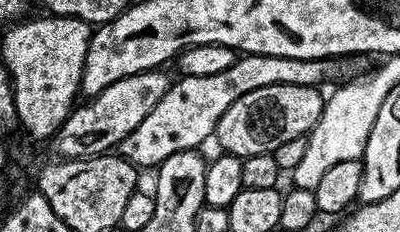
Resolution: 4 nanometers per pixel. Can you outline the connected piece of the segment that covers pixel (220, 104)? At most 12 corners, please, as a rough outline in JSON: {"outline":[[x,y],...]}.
{"outline":[[242,54],[223,73],[186,75],[122,159],[138,169],[200,148],[243,93],[346,78],[344,58]]}

